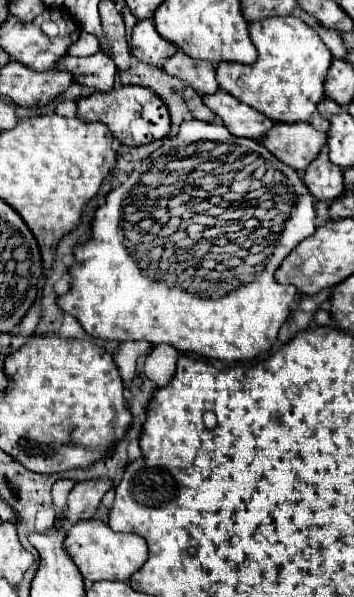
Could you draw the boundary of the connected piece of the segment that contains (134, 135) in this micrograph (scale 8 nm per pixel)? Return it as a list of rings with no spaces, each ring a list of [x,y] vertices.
[[[121,86],[113,88],[111,92],[93,92],[87,98],[81,98],[77,102],[77,118],[87,122],[103,122],[111,130],[115,138],[121,140],[121,144],[127,146],[143,146],[153,140],[165,138],[171,130],[171,116],[165,106],[165,102],[151,90],[143,86]]]

